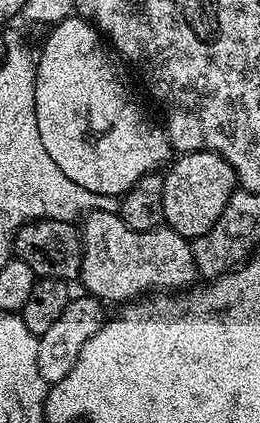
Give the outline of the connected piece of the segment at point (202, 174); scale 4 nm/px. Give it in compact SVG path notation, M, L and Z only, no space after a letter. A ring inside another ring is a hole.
M185 152L175 158L167 165L168 172L163 173L163 223L179 236L195 238L206 234L218 222L228 199L237 191L238 181L232 167L216 152Z

